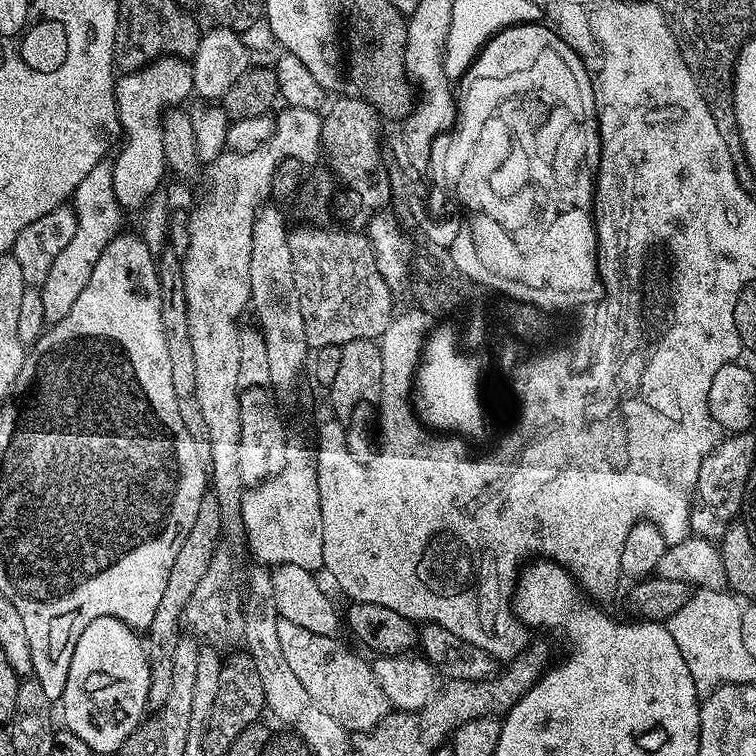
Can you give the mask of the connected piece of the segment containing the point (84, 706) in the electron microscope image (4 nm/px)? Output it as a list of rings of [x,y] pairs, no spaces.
[[[94,618],[94,622],[82,630],[82,638],[78,638],[78,646],[74,646],[74,658],[70,658],[70,674],[62,697],[63,727],[101,754],[117,752],[145,719],[144,708],[149,707],[148,654],[145,641],[136,636],[139,636],[137,629],[118,618]]]

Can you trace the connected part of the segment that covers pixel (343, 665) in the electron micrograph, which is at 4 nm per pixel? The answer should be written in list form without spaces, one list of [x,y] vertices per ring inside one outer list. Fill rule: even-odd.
[[[277,619],[278,642],[282,645],[282,654],[294,670],[298,682],[302,682],[306,694],[314,698],[334,722],[338,722],[349,733],[363,734],[369,732],[382,717],[388,715],[390,705],[386,694],[382,694],[382,686],[378,686],[376,676],[372,673],[372,665],[366,659],[355,656],[346,645],[334,637],[323,637],[306,630],[305,627],[294,626],[294,623]]]

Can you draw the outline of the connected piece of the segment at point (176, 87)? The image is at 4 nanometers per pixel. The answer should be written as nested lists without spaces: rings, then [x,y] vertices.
[[[160,56],[152,64],[145,68],[139,68],[137,72],[125,72],[116,80],[116,109],[120,115],[120,127],[124,145],[120,148],[116,160],[111,161],[112,177],[114,178],[114,192],[121,209],[143,209],[153,196],[157,195],[160,182],[166,173],[166,161],[164,158],[164,143],[162,142],[162,120],[169,108],[183,105],[184,99],[193,95],[192,66],[183,56]]]

